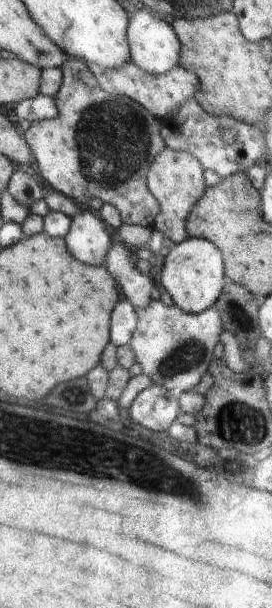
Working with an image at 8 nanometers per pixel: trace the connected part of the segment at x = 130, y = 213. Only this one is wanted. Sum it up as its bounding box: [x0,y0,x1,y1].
[22,56,166,228]

